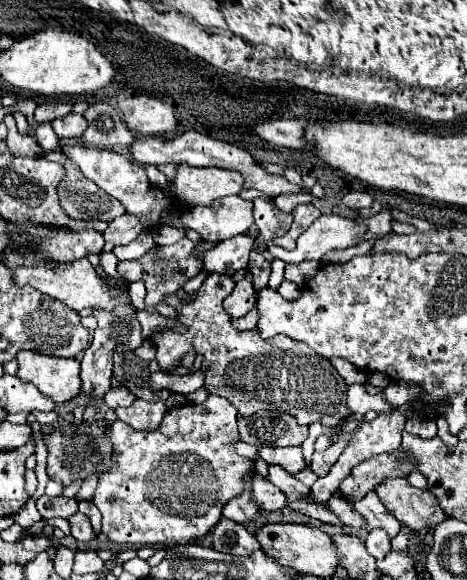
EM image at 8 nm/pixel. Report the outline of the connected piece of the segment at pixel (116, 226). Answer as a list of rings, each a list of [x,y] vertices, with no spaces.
[[[121,215],[121,217],[117,217],[117,219],[113,219],[109,223],[109,227],[103,233],[103,237],[105,237],[107,243],[127,245],[127,243],[131,243],[143,231],[147,231],[147,227],[143,227],[139,223],[139,219],[131,219],[129,215]]]

